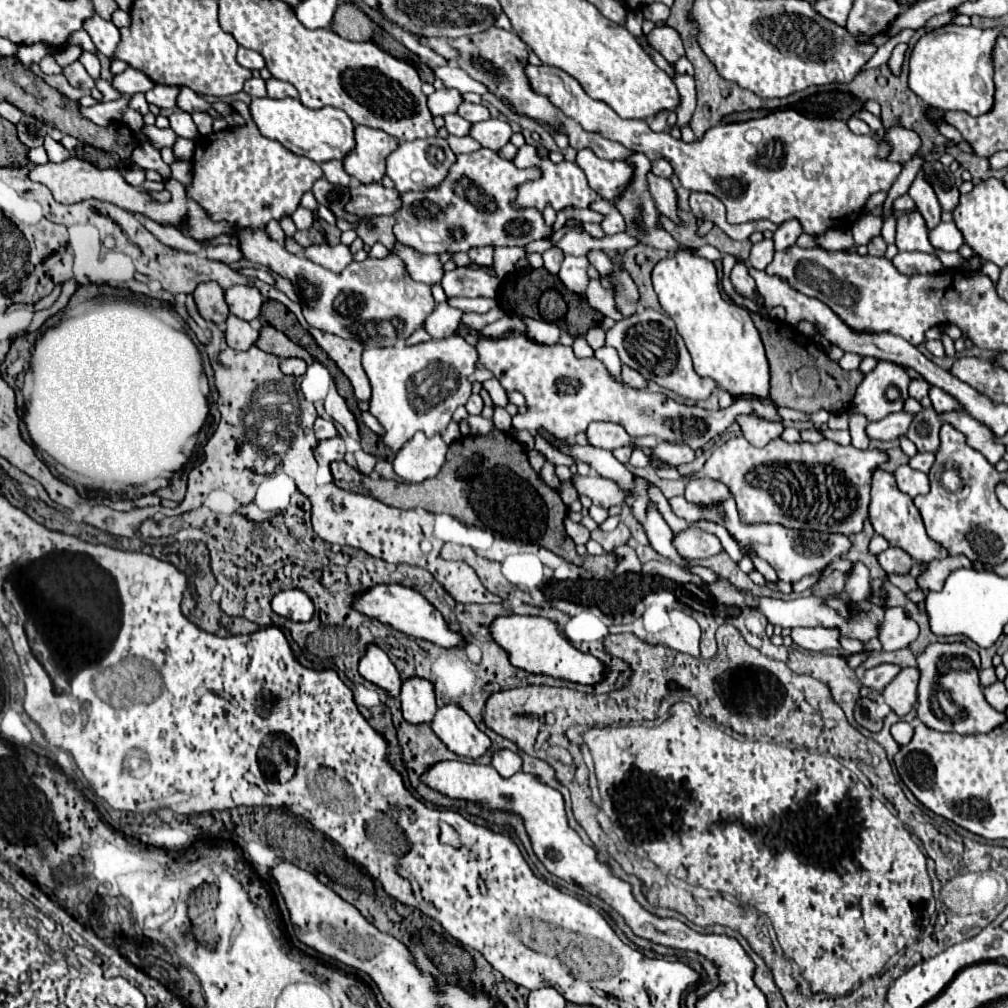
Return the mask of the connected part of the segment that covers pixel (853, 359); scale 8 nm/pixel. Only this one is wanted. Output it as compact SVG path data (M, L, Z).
M845 352L845 356L839 360L839 366L841 366L843 370L855 370L855 368L859 368L859 362L861 362L861 356L859 356L859 354Z

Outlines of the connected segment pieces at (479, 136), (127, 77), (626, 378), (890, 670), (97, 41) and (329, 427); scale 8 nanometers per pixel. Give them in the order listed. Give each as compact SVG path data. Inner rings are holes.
M495 118L485 120L485 122L477 122L469 130L471 138L475 138L481 146L491 148L495 152L509 142L511 134L513 134L511 126L507 122L503 122L503 120L495 120Z
M127 68L125 72L117 74L111 84L119 94L127 94L127 96L147 92L147 90L151 90L155 86L143 72L135 70L135 68Z
M625 364L621 366L621 378L623 378L623 384L627 384L631 388L645 388L645 378L637 370L633 370Z
M881 664L881 666L875 666L875 668L869 668L865 670L863 678L861 678L861 684L865 688L885 688L899 672L901 668L895 666L895 664Z
M93 14L83 22L83 28L89 32L97 50L103 52L107 58L113 58L113 52L121 40L117 26L111 20L103 20L99 14Z
M317 418L315 424L313 424L313 430L315 430L315 436L317 436L319 440L325 440L325 438L333 438L333 436L337 436L337 430L335 430L335 426L333 426L331 420Z

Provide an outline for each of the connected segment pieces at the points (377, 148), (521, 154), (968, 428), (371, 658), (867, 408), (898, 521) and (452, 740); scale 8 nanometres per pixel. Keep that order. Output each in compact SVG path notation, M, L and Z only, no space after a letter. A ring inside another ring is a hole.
M355 126L355 146L343 158L343 168L361 184L379 182L385 174L385 158L395 148L397 140L383 130Z
M525 144L519 148L517 156L513 158L513 164L517 168L539 168L541 170L539 180L523 182L521 186L517 186L517 198L513 200L515 210L535 208L535 210L543 212L547 206L553 206L555 212L561 212L565 208L587 208L597 198L597 194L587 186L583 170L575 162L563 160L561 164L553 164L547 156L539 156L539 150L531 144Z
M945 412L945 414L939 414L939 418L943 422L953 424L957 430L961 430L967 436L967 444L979 450L991 464L997 464L1003 458L1005 446L995 444L993 432L985 428L981 422L977 422L975 418L971 418L967 412Z
M377 646L367 648L365 656L359 662L359 674L365 680L369 680L371 684L385 690L391 698L399 698L403 680L401 680L397 668L393 666L393 662L389 660L389 656L381 648L377 648Z
M879 360L877 366L865 374L863 382L857 388L853 410L867 416L867 420L881 420L891 412L901 412L909 386L909 376L905 372L905 366L895 362ZM895 388L897 396L889 398L887 390Z
M881 468L873 470L873 478L871 478L869 522L871 522L871 526L875 530L875 534L883 536L891 546L903 548L913 560L929 564L935 558L947 558L947 550L927 536L923 520L921 520L921 514L913 504L913 498L903 494L895 484L893 474L889 474L889 472L881 470Z
M455 704L441 706L431 722L431 728L451 752L465 758L477 760L491 746L491 740L473 724L467 712Z

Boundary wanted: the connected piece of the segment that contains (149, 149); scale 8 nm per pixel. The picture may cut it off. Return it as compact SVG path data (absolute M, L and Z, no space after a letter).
M143 142L143 144L135 146L135 150L131 154L131 162L137 164L137 166L141 166L141 168L145 168L145 170L149 170L149 168L159 170L163 178L169 176L169 166L161 160L159 150L153 148L149 142Z

